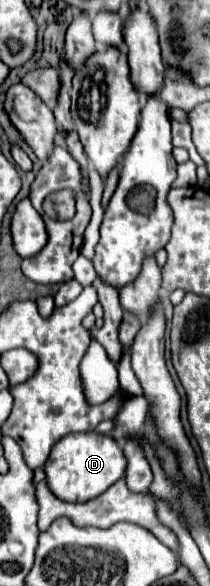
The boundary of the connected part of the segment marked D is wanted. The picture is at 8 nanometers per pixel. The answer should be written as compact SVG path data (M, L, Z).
M72 433L60 439L60 443L54 445L48 463L44 463L46 481L50 491L68 503L84 503L98 495L102 495L112 483L124 477L128 461L124 459L124 451L120 443L102 433Z

